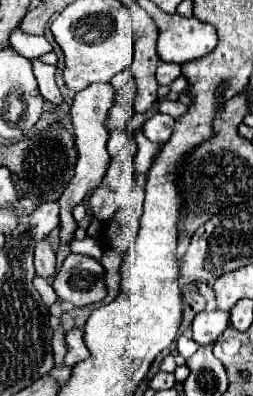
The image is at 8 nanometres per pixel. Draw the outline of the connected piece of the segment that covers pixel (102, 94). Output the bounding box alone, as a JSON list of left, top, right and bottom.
[60,83,114,243]

